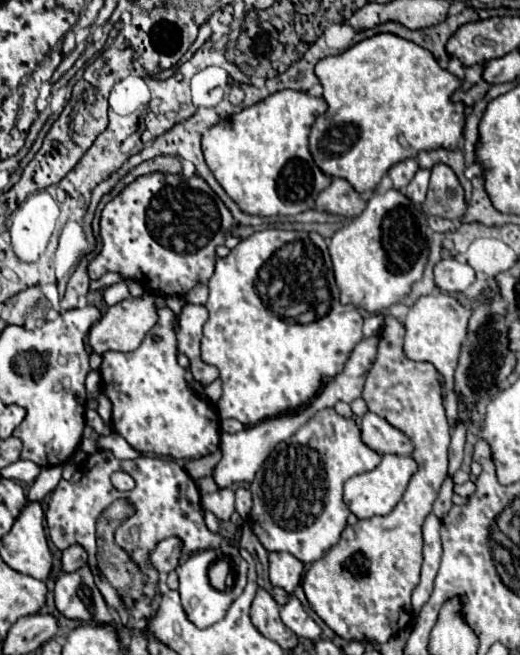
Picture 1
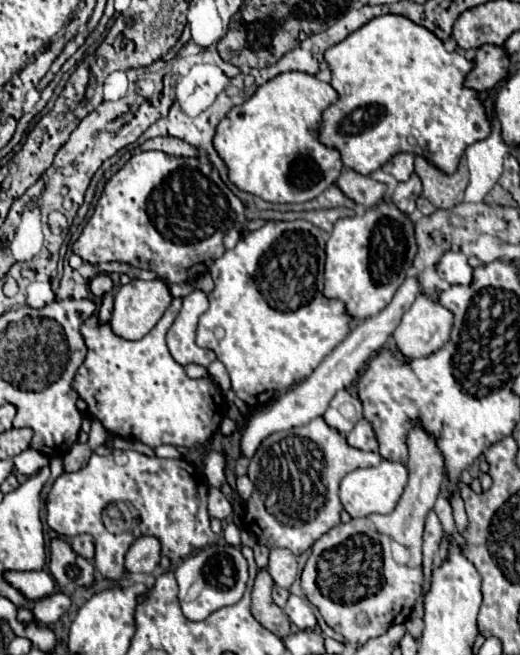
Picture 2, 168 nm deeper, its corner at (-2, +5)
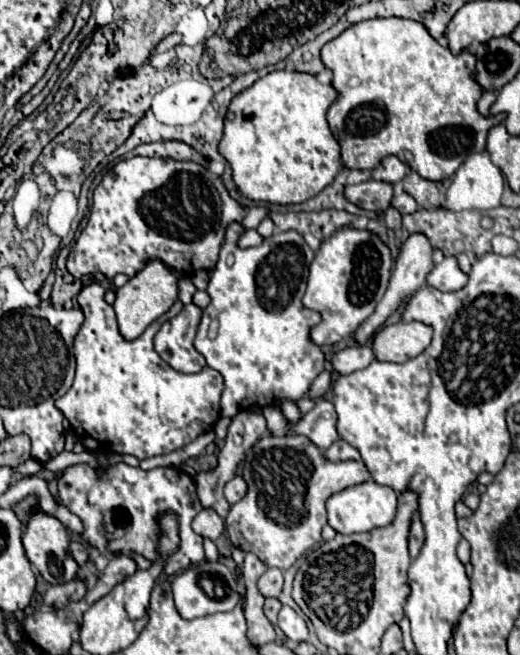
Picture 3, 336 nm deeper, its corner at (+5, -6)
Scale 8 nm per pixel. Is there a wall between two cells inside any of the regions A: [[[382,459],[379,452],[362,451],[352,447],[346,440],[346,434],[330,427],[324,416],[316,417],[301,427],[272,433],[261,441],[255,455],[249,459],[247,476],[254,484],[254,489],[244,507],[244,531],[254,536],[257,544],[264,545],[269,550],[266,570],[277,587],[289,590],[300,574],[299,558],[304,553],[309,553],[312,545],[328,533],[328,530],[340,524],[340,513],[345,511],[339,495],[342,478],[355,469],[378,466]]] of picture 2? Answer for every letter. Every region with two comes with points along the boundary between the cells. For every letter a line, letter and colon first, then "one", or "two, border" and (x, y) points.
A: two, border (269, 550), (271, 548), (284, 547), (299, 557)

